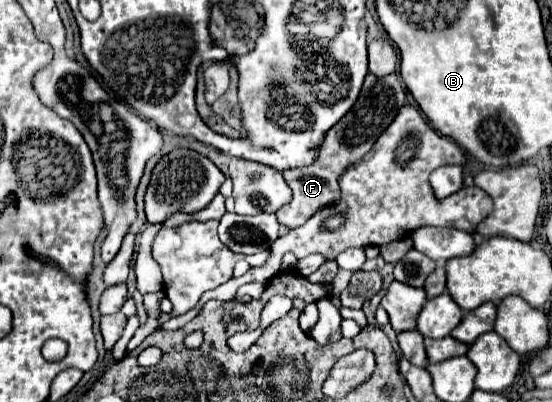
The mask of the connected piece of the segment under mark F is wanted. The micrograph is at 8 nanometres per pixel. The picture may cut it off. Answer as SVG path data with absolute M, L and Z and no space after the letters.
M368 73L362 93L356 101L356 107L352 107L346 117L342 117L328 133L320 147L318 161L310 167L302 169L288 169L284 171L284 179L288 187L292 189L292 201L278 209L276 217L286 227L300 227L304 221L308 221L316 211L336 203L340 199L340 187L338 187L338 175L348 169L352 163L360 161L374 145L374 141L384 133L384 129L392 123L398 109L406 103L406 91L398 79L396 73L386 77L376 77Z

